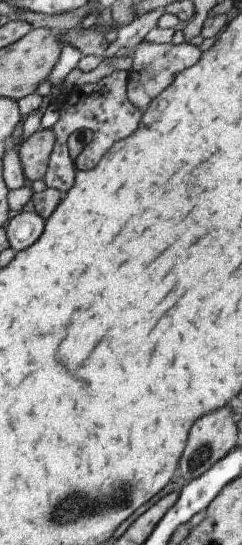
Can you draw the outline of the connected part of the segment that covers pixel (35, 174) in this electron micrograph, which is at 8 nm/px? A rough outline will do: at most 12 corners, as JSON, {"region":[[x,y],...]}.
{"region":[[38,128],[19,144],[26,183],[43,180],[52,131]]}

